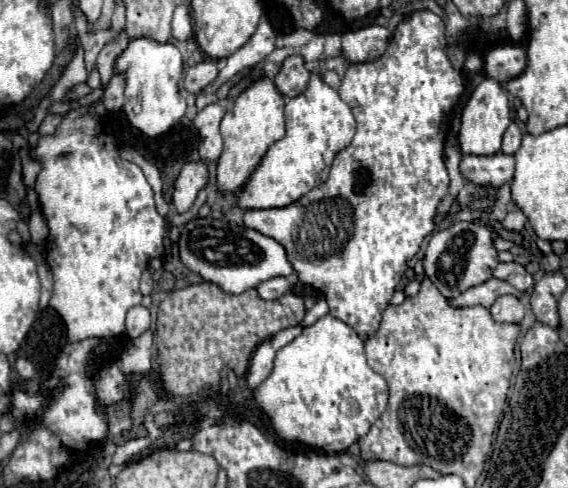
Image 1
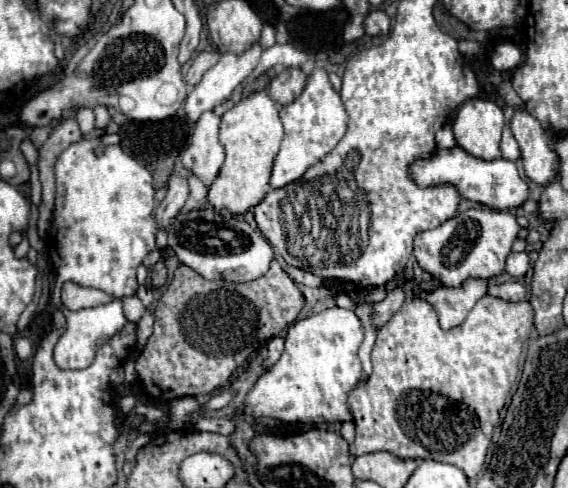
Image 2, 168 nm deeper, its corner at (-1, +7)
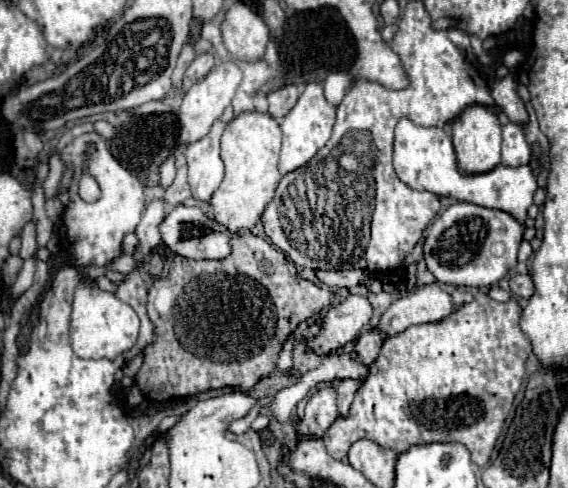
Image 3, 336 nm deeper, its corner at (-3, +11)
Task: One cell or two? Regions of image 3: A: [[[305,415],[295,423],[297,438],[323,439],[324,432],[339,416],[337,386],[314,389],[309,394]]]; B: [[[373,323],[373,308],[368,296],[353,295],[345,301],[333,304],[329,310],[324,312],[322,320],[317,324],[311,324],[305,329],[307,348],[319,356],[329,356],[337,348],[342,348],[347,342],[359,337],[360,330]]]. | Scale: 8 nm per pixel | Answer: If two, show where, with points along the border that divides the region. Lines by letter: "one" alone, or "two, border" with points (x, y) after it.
A: one
B: one

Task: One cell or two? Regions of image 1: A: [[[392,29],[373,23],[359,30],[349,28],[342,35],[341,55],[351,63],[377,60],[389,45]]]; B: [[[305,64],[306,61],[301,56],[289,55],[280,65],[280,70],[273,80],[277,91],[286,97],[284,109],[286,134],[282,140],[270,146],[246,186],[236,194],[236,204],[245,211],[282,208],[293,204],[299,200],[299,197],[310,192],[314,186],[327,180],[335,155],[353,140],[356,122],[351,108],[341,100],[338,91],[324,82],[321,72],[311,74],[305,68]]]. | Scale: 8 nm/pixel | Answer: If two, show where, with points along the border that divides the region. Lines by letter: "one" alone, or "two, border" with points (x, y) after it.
A: one
B: two, border (311, 74), (306, 88), (301, 93), (286, 98)

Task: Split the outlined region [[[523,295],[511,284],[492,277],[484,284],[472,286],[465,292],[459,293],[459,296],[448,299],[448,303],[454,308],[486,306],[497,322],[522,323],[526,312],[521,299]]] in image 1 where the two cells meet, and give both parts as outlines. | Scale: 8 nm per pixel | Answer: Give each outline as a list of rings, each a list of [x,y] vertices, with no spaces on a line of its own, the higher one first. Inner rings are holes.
[[[492,277],[484,284],[472,286],[465,290],[465,292],[459,293],[459,296],[448,299],[448,303],[454,308],[478,305],[490,307],[496,298],[502,295],[513,295],[521,298],[524,294],[504,280]]]
[[[502,295],[496,298],[489,307],[490,314],[494,320],[501,323],[522,323],[526,308],[522,299],[513,295]]]

